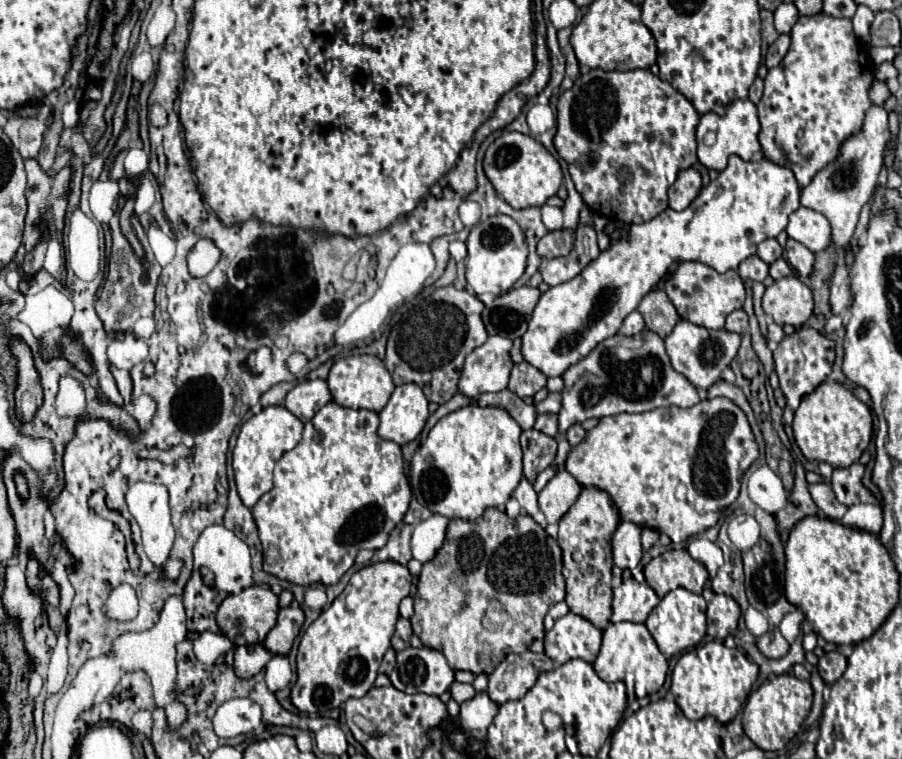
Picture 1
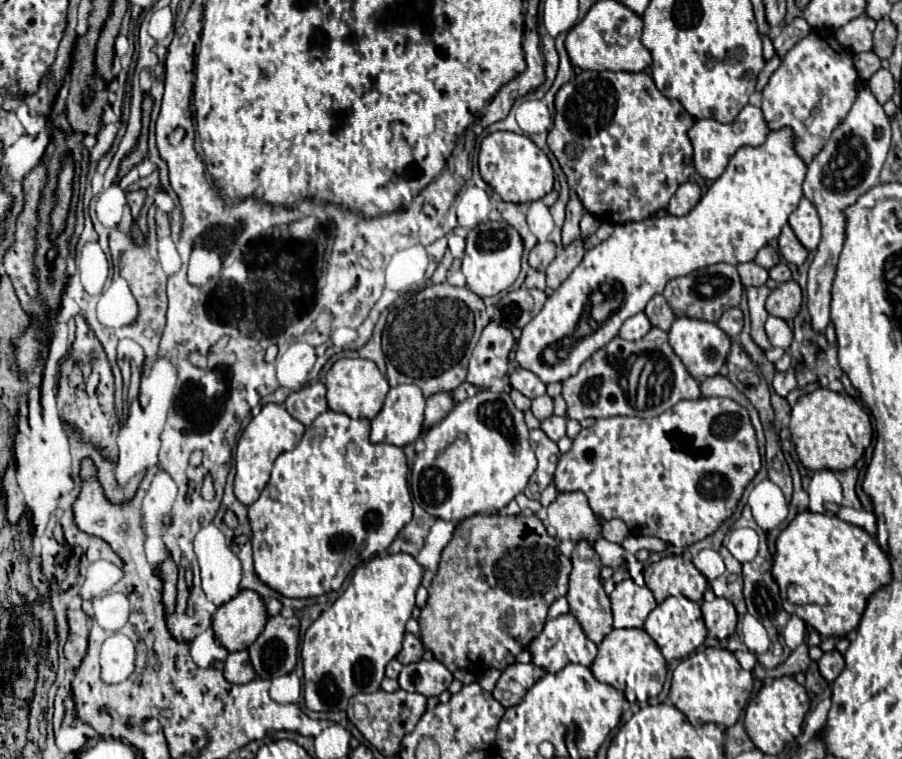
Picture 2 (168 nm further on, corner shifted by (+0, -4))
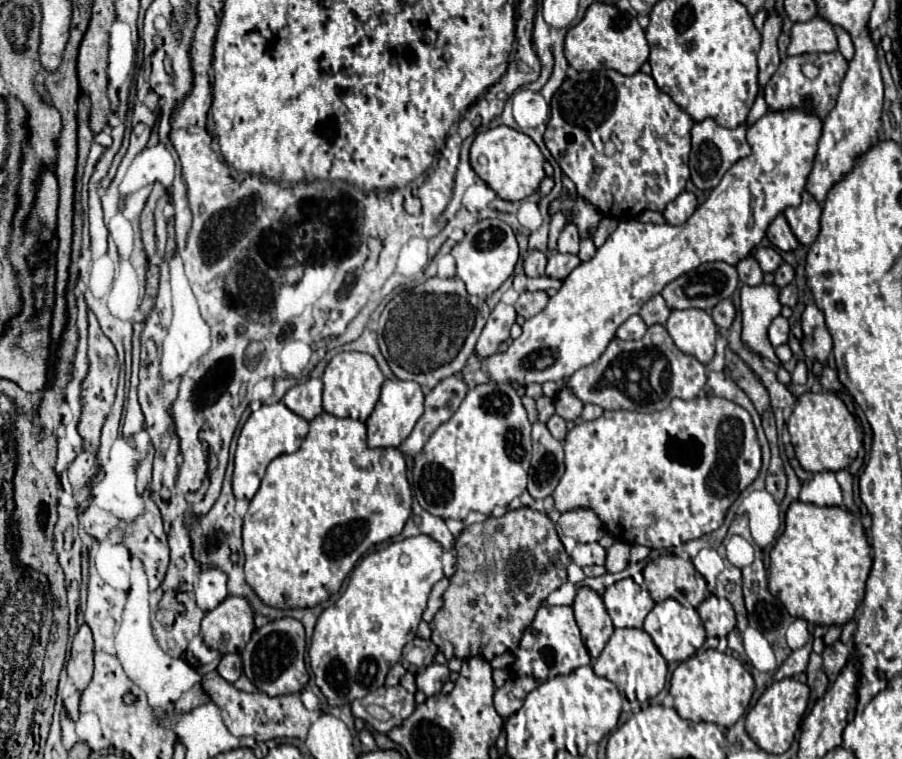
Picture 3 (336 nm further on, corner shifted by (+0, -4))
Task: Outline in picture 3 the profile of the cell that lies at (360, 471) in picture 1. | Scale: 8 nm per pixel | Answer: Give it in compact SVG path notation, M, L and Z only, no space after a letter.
M319 414L317 418L313 418L309 428L307 438L303 440L301 448L293 454L281 454L277 456L269 466L267 472L261 480L261 488L259 492L253 496L249 510L243 518L243 550L245 550L245 578L247 584L257 592L257 596L265 602L265 604L273 604L279 608L307 608L307 606L317 606L323 600L327 600L329 596L337 594L343 580L349 576L349 572L353 570L353 566L357 564L357 560L371 550L377 544L383 544L391 538L395 538L397 534L401 534L407 518L411 516L411 488L407 482L407 468L405 468L405 458L401 454L401 450L397 448L369 448L365 444L365 424L353 418L337 418L331 414Z

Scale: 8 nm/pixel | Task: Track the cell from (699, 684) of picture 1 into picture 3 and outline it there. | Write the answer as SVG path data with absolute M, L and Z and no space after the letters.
M701 650L677 666L671 676L669 692L675 698L675 710L681 718L693 722L713 722L729 728L749 708L753 690L751 672L737 658L719 650Z

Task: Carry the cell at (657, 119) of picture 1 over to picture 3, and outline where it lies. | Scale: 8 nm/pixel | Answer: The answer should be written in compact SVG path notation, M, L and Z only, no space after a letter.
M615 70L579 72L567 78L551 100L551 118L545 130L545 146L573 180L579 196L589 200L603 216L615 220L637 218L645 210L663 212L675 200L689 180L689 152L691 152L691 126L693 118L677 106L669 94L661 92L655 80L643 72L633 76Z

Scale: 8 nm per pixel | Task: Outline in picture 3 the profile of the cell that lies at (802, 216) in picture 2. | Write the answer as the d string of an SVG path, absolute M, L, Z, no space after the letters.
M803 192L801 204L797 208L787 208L783 214L785 214L795 238L803 246L809 246L809 244L813 244L813 240L817 240L821 206L815 202L815 198L809 192Z

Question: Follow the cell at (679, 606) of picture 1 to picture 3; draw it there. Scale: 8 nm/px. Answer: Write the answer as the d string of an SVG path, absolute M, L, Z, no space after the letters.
M667 598L647 614L645 618L645 632L653 638L655 646L659 648L661 656L667 662L683 662L689 656L693 656L705 642L705 628L701 624L701 618L697 616L697 610L693 606L683 606L681 602Z

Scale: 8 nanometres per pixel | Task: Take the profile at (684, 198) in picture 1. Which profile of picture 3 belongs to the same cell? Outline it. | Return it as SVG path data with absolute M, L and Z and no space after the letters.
M681 192L673 202L667 204L663 216L669 224L683 224L697 208L697 198L693 192Z

